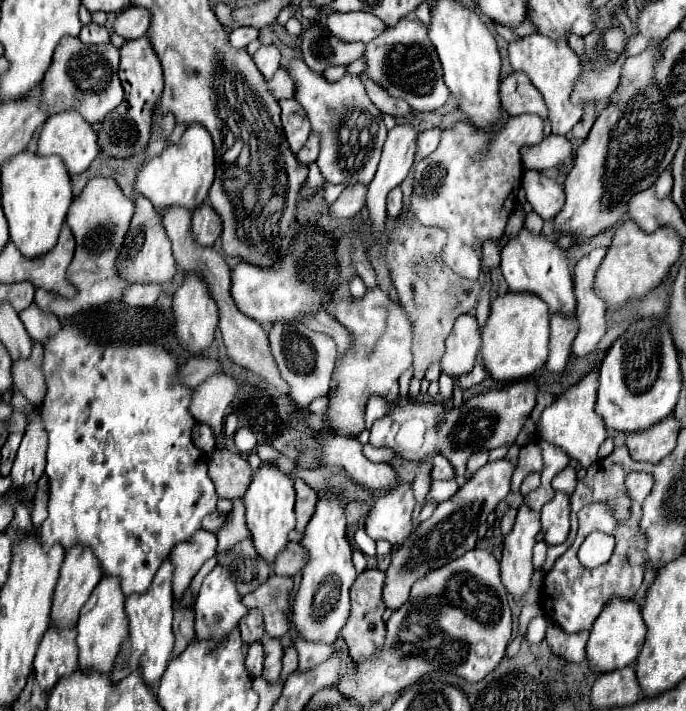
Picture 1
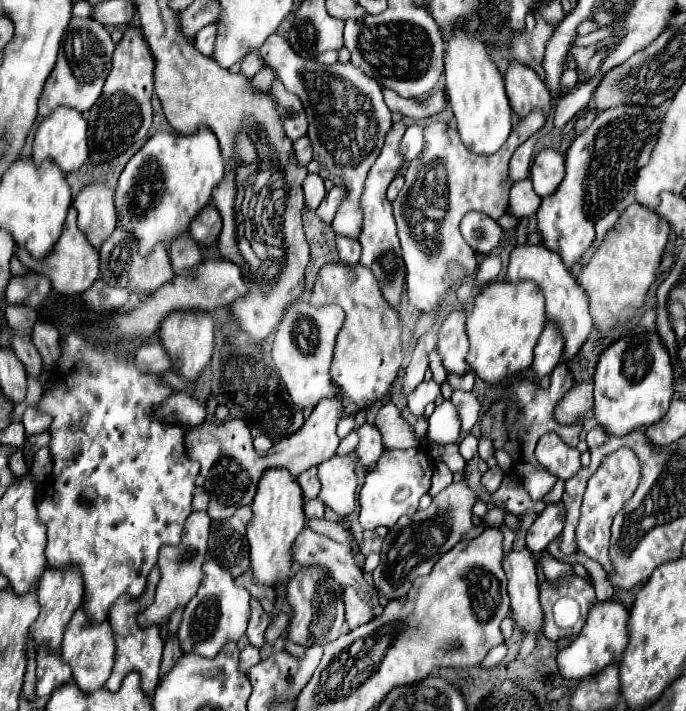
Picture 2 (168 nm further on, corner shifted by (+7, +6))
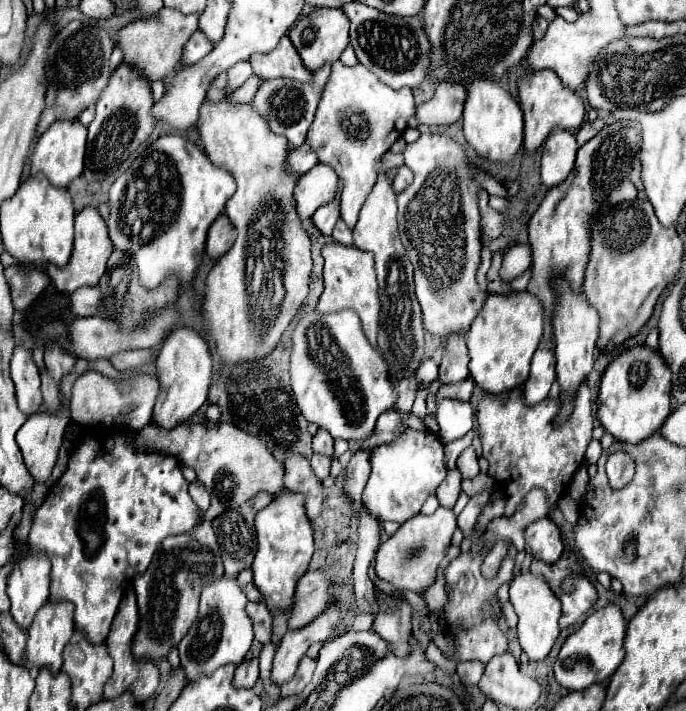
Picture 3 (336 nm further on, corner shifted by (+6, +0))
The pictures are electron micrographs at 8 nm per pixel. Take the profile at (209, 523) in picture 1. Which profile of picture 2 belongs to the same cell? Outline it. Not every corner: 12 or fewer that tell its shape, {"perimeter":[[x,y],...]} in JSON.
{"perimeter":[[197,486],[193,494],[193,510],[207,510],[209,496]]}

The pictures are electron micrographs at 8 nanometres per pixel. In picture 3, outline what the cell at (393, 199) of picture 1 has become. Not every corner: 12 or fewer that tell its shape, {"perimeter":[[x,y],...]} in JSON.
{"perimeter":[[406,166],[398,168],[394,192],[406,190],[412,184],[412,172]]}

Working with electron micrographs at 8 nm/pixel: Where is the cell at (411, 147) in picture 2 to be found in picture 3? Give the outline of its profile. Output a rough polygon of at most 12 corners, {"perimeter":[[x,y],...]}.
{"perimeter":[[386,152],[378,162],[378,172],[386,172],[404,164],[402,154]]}

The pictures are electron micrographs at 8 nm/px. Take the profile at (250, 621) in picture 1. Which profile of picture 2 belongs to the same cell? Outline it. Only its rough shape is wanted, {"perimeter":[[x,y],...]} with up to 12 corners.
{"perimeter":[[251,600],[247,638],[253,646],[265,644],[271,618],[257,600]]}

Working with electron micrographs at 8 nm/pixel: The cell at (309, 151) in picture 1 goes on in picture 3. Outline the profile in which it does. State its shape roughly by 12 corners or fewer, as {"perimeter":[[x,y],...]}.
{"perimeter":[[310,144],[288,152],[288,168],[306,174],[318,164]]}

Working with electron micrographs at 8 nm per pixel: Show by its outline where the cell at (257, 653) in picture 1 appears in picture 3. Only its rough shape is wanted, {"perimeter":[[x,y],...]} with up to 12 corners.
{"perimeter":[[258,658],[244,660],[234,674],[236,688],[258,680]]}

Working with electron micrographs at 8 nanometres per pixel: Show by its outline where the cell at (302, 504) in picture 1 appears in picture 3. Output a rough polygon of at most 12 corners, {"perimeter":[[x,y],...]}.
{"perimeter":[[314,454],[310,466],[320,480],[330,474],[330,458]]}

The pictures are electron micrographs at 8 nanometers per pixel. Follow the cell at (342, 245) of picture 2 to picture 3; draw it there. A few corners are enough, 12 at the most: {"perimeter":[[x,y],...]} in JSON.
{"perimeter":[[342,220],[336,224],[332,238],[342,246],[352,246],[352,230]]}

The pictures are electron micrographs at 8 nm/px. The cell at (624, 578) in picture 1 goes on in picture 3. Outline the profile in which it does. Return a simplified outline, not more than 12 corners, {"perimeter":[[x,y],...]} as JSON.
{"perimeter":[[626,452],[610,454],[606,476],[612,490],[634,478],[634,460]]}

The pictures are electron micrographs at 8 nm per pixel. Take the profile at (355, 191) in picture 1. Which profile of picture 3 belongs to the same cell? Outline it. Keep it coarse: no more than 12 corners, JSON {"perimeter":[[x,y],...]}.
{"perimeter":[[328,202],[314,212],[312,222],[330,236],[338,218],[338,202]]}

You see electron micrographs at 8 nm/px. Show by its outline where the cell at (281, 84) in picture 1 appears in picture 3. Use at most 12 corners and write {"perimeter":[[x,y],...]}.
{"perimeter":[[250,76],[232,98],[240,104],[252,102],[262,80]]}

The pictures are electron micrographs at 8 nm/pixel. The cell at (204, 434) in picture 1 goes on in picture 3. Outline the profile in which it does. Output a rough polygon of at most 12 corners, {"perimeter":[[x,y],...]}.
{"perimeter":[[138,374],[122,396],[114,380],[76,378],[70,420],[78,426],[152,424],[160,384]]}

